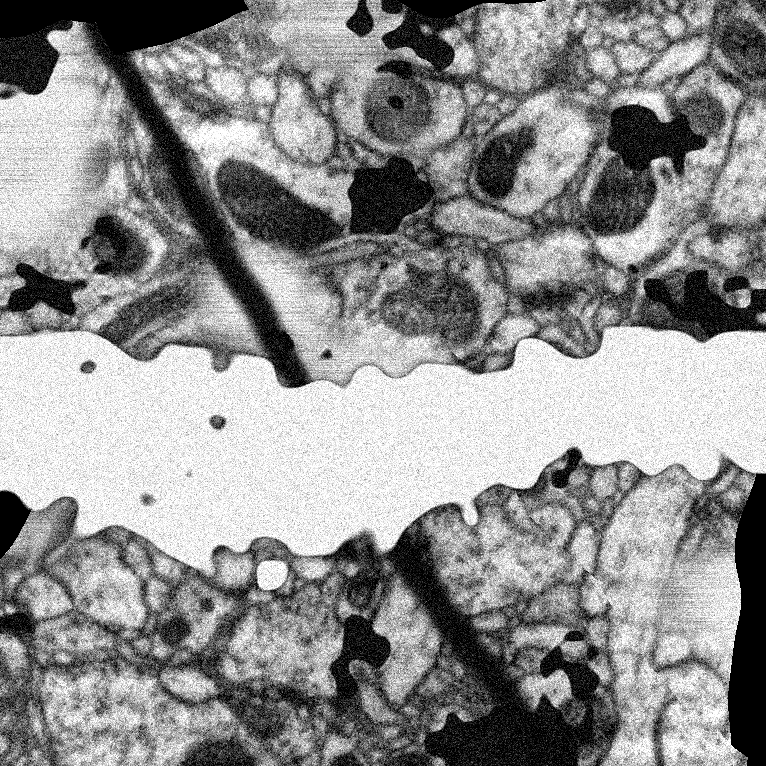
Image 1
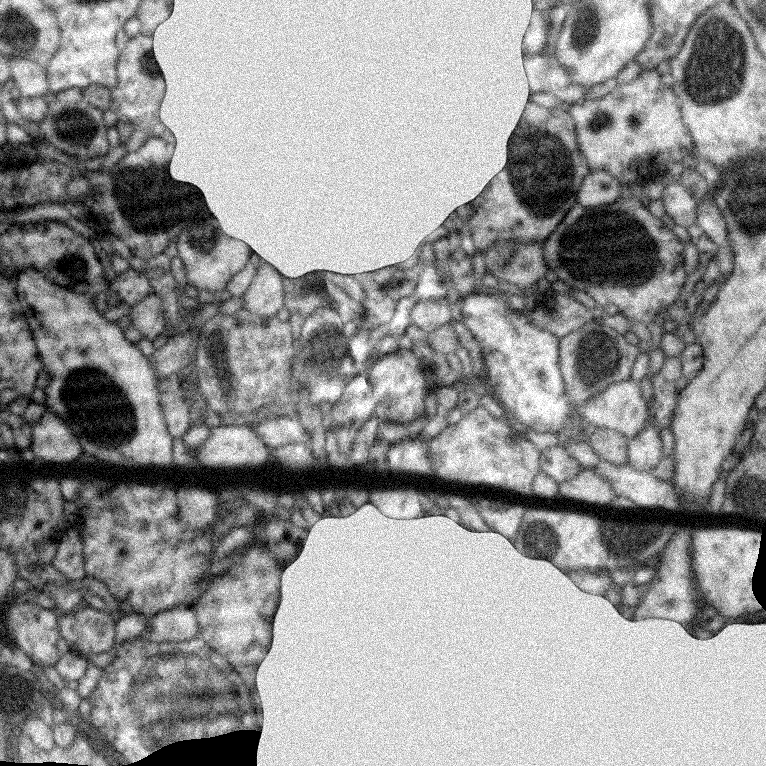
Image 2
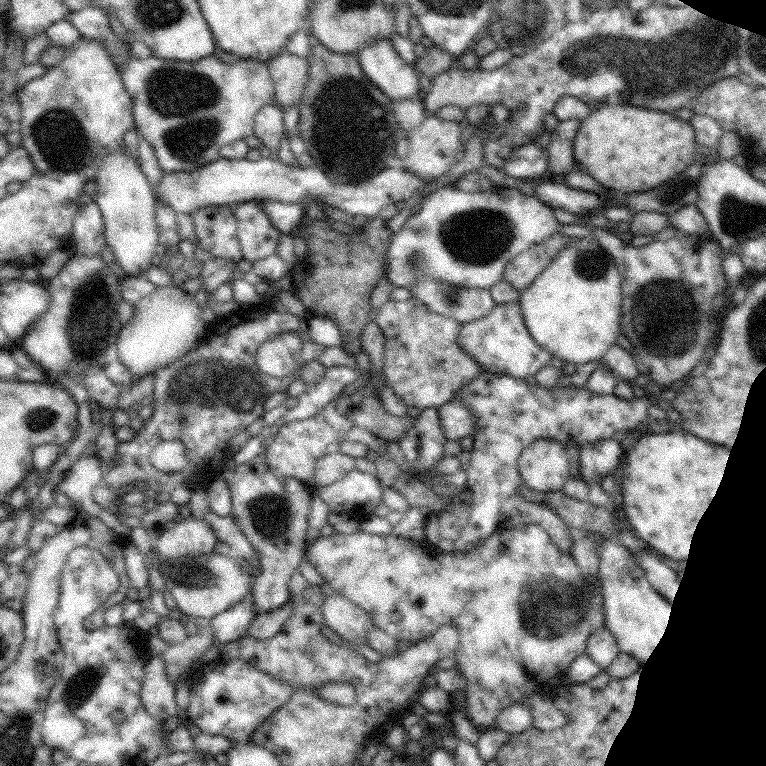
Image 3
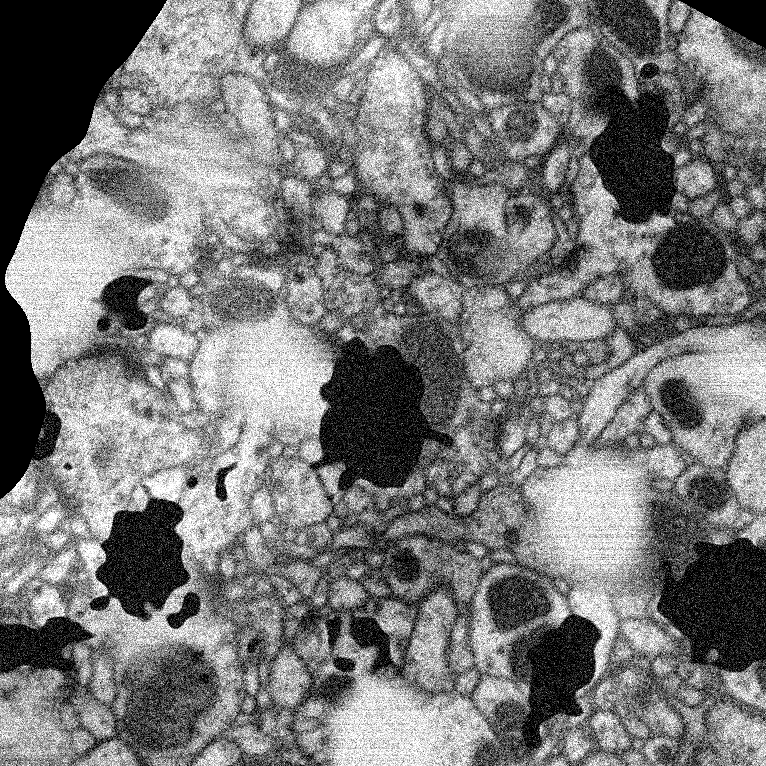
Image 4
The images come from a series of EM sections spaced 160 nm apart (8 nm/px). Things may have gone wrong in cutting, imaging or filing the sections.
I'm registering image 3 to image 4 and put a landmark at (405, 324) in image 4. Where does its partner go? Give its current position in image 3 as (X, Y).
(165, 415)

